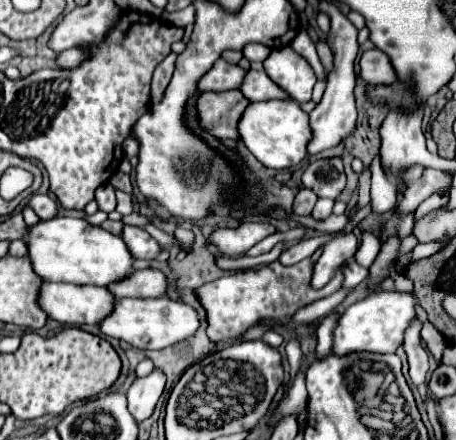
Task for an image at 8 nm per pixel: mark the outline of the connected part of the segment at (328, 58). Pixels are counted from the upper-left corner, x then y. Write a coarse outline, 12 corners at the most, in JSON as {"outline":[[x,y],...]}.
{"outline":[[325,41],[317,43],[323,67],[331,71],[333,55]]}

